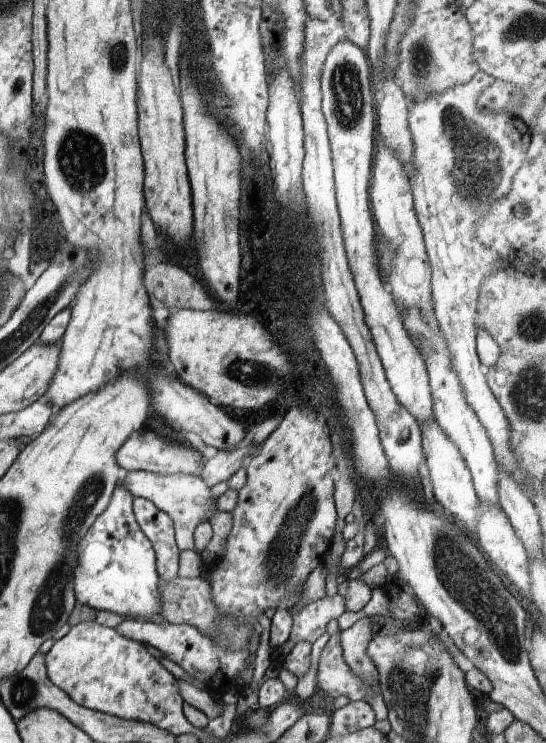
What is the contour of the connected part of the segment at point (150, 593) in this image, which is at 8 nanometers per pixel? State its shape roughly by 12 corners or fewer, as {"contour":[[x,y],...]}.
{"contour":[[121,485],[77,549],[75,598],[161,612],[155,553]]}

